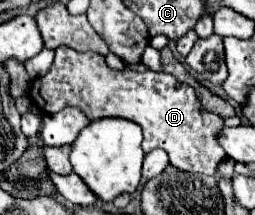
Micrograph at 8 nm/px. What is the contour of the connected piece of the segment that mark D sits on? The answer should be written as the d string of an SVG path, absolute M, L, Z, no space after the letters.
M57 48L55 60L49 72L35 78L29 88L29 98L43 114L55 114L61 108L77 106L89 120L117 116L133 120L143 128L145 154L153 148L163 148L175 168L193 174L215 174L215 166L227 158L219 144L219 132L223 130L223 118L207 112L197 102L195 90L181 84L175 76L165 72L131 72L113 70L107 66L105 56L97 52L75 52L73 48Z

